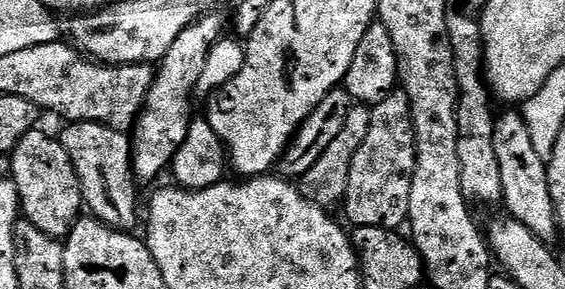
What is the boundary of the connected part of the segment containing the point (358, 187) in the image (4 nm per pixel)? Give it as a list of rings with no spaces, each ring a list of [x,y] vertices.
[[[393,91],[371,108],[369,131],[349,166],[348,188],[342,202],[354,227],[399,230],[407,222],[412,173],[415,171],[415,133],[410,103],[400,91]]]

